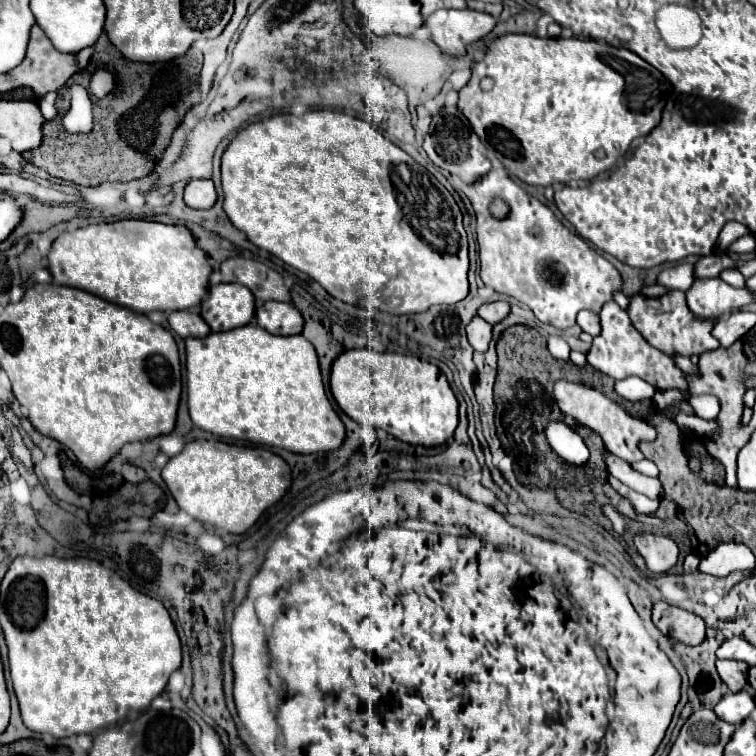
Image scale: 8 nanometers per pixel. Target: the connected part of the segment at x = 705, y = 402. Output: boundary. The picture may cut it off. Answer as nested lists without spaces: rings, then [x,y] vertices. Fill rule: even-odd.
[[[690,394],[688,402],[693,407],[695,416],[703,420],[715,420],[720,412],[720,402],[711,394]]]

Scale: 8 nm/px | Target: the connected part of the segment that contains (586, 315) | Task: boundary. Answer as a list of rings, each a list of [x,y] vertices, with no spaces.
[[[589,310],[579,312],[579,316],[577,316],[577,324],[581,326],[583,332],[587,332],[587,334],[591,334],[591,336],[599,336],[599,332],[601,332],[599,316],[593,314],[593,312],[589,312]]]

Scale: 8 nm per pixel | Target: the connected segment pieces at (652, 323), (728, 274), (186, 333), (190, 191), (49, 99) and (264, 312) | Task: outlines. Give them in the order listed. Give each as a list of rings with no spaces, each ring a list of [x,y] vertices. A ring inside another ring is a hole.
[[[671,290],[661,298],[647,298],[641,294],[633,296],[629,304],[629,318],[647,342],[665,352],[667,356],[673,356],[673,352],[691,356],[719,348],[719,342],[711,334],[715,320],[699,320],[695,314],[691,314],[685,304],[685,294],[681,290]]]
[[[730,268],[722,271],[719,277],[733,287],[745,287],[746,280],[736,268]]]
[[[187,310],[181,312],[171,312],[169,314],[169,326],[173,332],[177,332],[181,338],[203,338],[211,332],[207,322],[199,314],[191,314]]]
[[[191,180],[185,186],[185,204],[191,208],[207,210],[215,204],[217,194],[213,188],[213,180]]]
[[[49,92],[45,96],[43,96],[39,102],[39,108],[41,113],[43,114],[46,120],[52,120],[58,115],[58,111],[56,108],[56,100],[57,100],[56,92]]]
[[[263,302],[257,308],[255,316],[259,326],[271,334],[291,336],[291,334],[301,334],[303,330],[303,318],[293,304]]]

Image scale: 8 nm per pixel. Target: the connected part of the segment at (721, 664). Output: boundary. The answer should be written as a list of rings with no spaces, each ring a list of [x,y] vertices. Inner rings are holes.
[[[717,660],[717,672],[721,680],[729,686],[731,692],[739,692],[747,686],[747,672],[749,666],[737,660]]]

